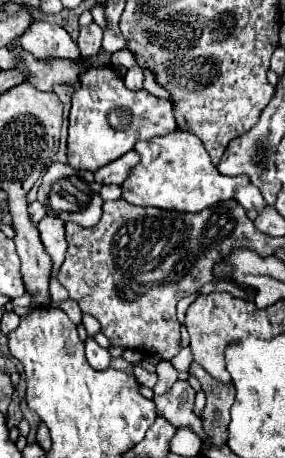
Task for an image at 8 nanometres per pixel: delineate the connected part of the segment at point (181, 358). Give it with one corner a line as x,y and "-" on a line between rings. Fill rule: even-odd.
183,347
173,359
171,359
171,365
177,369
177,371
187,371
187,367
191,365
191,351
189,351
189,347

